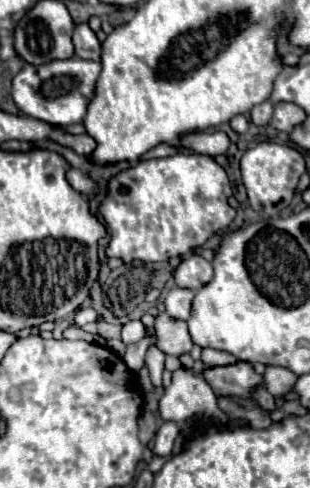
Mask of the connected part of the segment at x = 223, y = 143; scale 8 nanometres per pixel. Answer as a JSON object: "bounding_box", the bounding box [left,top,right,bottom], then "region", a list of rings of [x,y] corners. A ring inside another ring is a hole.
{"bounding_box":[177,132,229,156],"region":[[[191,132],[181,136],[177,146],[191,148],[193,152],[207,154],[207,156],[217,156],[227,152],[229,148],[229,138],[223,132]]]}

